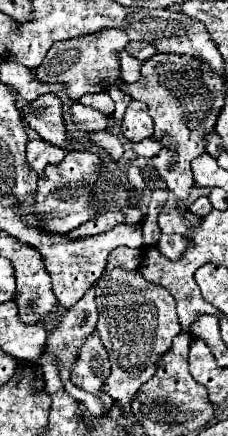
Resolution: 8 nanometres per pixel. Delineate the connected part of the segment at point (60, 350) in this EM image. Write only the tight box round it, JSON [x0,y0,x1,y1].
[44,291,106,415]

